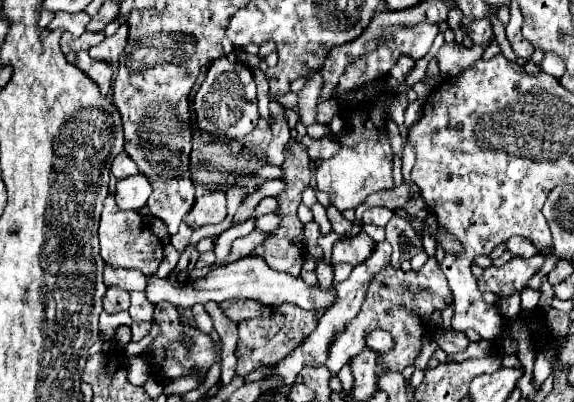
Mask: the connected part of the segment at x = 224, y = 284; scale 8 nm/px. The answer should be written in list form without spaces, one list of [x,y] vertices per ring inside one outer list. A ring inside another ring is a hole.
[[[248,256],[248,258],[240,258],[232,264],[220,266],[210,270],[204,278],[192,282],[186,288],[178,288],[178,284],[170,284],[168,280],[160,280],[158,276],[150,276],[148,278],[148,288],[146,288],[146,296],[150,302],[160,304],[160,302],[170,302],[174,306],[186,308],[186,306],[194,306],[194,304],[204,304],[208,300],[214,302],[222,302],[222,300],[232,300],[232,298],[252,298],[258,300],[262,304],[284,304],[284,302],[292,302],[304,310],[326,310],[330,308],[330,304],[334,304],[334,296],[336,296],[336,288],[324,290],[320,284],[306,284],[302,276],[294,278],[288,276],[286,272],[276,272],[272,270],[266,260],[262,260],[262,256]]]

